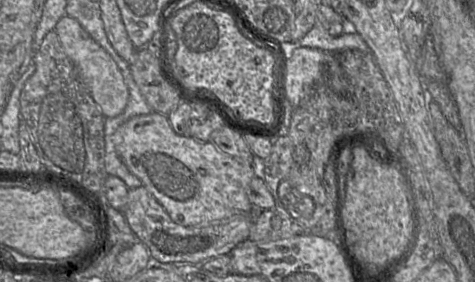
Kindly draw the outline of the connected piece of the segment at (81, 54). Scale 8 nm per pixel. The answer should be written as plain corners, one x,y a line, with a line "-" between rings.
65,15
55,26
61,45
74,63
78,75
106,118
122,114
128,104
129,90
121,70
110,56
74,18

